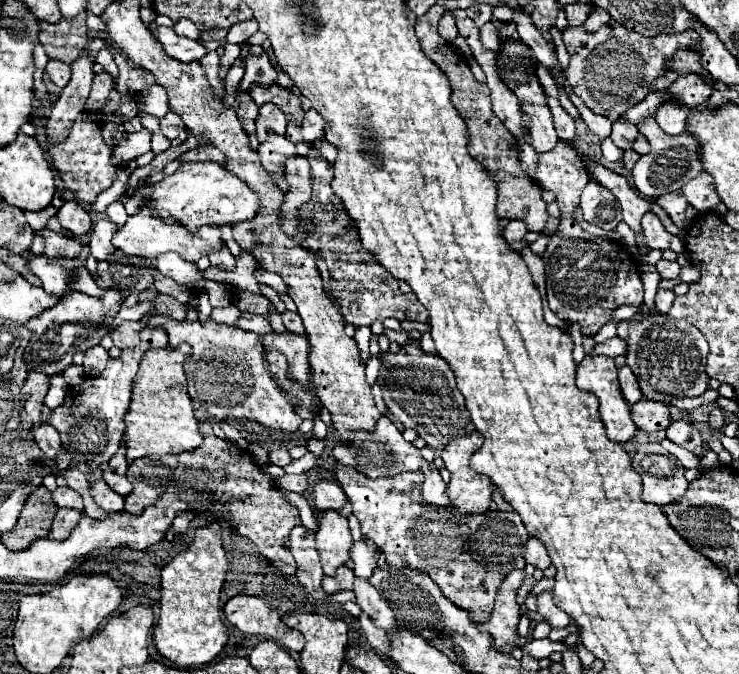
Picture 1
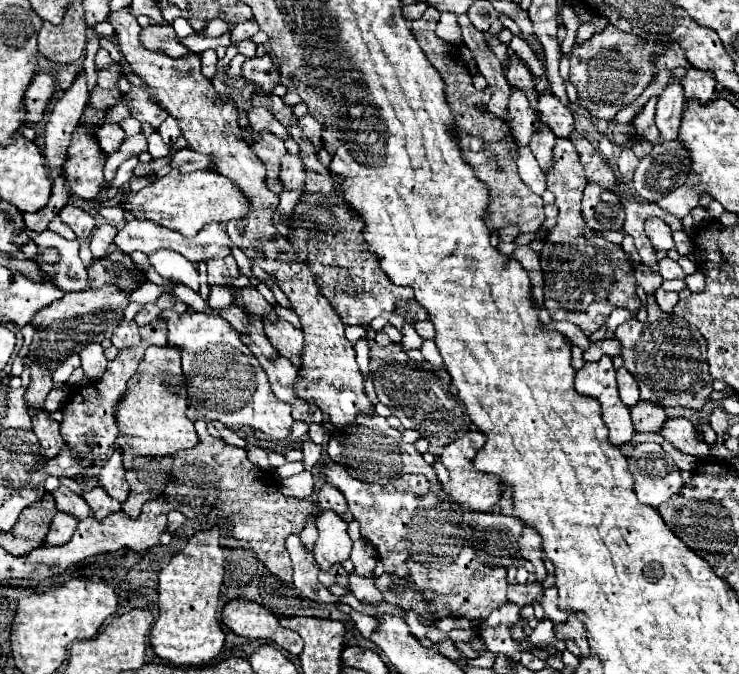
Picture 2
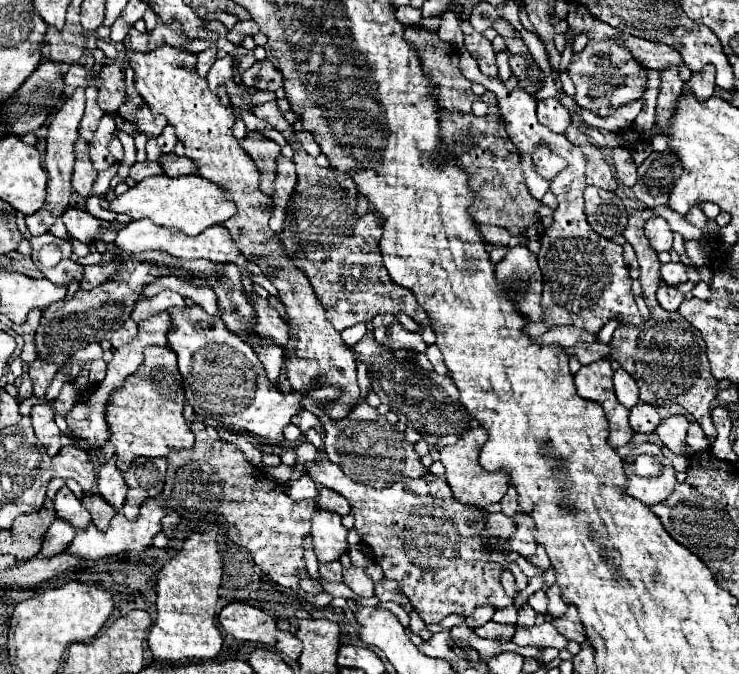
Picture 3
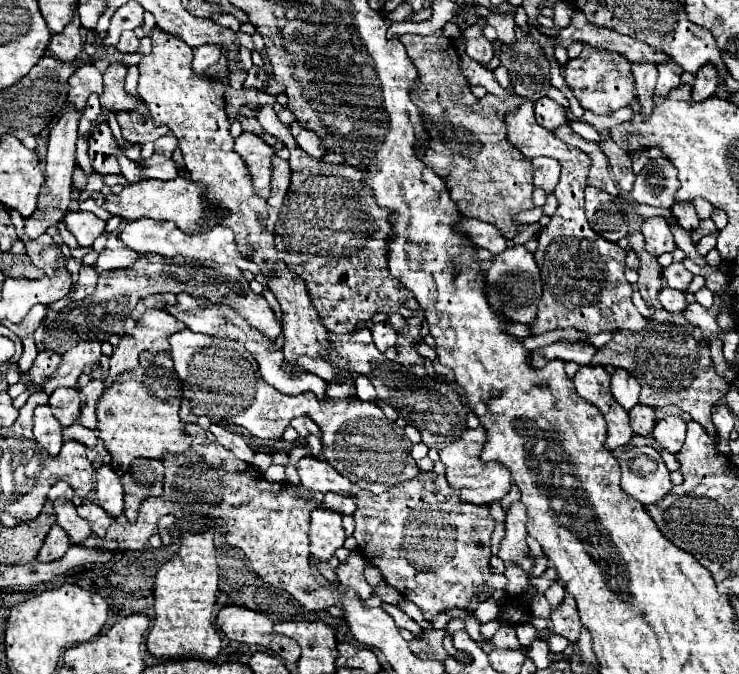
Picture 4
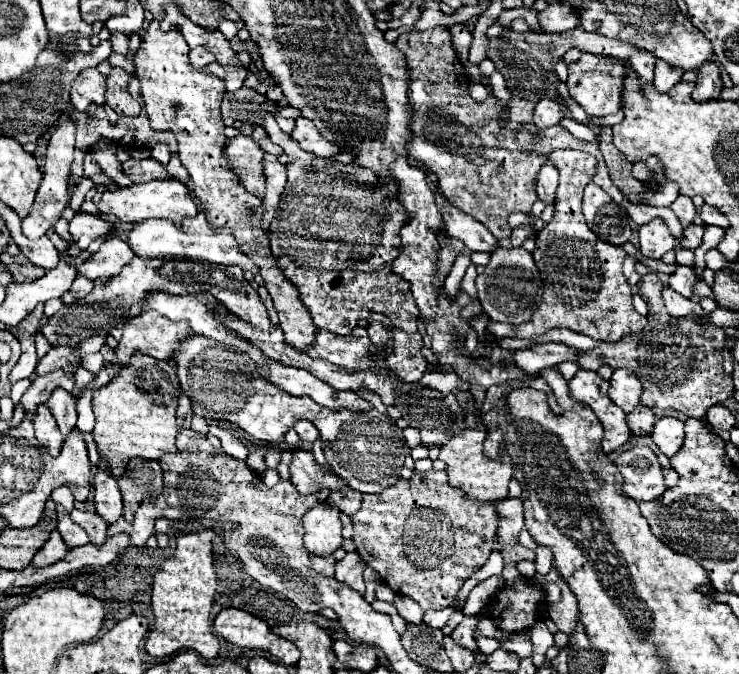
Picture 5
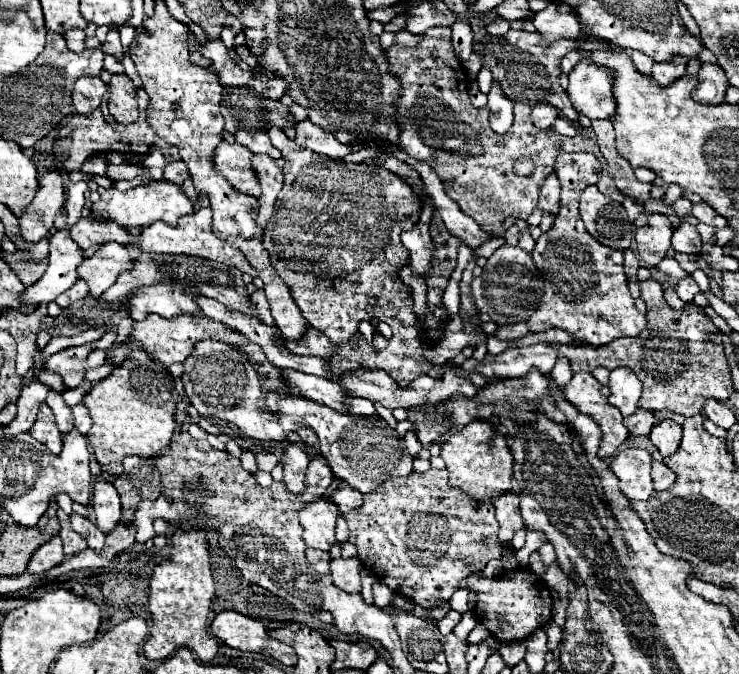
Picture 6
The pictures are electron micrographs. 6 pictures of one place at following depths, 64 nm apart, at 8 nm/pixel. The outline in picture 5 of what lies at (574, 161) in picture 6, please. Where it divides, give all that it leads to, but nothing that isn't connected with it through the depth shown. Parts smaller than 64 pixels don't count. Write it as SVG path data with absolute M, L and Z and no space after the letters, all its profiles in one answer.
M558 149L550 154L550 160L560 172L556 212L550 224L546 224L536 236L536 250L532 252L544 280L544 300L532 318L516 328L514 336L532 338L552 328L568 328L594 340L616 342L620 336L642 332L648 320L634 310L632 292L622 274L622 260L626 258L626 252L596 240L584 224L580 196L596 172L596 158L578 150Z

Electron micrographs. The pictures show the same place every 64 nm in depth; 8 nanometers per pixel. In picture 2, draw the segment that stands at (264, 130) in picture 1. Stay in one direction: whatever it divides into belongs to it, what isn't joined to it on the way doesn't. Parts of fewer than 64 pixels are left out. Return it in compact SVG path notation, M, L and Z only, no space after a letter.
M250 108L248 110L248 122L250 122L250 128L252 130L258 130L258 132L270 132L274 136L278 136L280 140L286 140L288 138L288 130L274 120L274 116L264 108Z

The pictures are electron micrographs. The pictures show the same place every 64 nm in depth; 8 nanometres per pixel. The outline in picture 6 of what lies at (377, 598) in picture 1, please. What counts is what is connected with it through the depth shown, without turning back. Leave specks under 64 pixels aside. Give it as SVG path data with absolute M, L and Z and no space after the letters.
M334 558L330 560L330 578L344 592L360 592L360 570L358 558Z

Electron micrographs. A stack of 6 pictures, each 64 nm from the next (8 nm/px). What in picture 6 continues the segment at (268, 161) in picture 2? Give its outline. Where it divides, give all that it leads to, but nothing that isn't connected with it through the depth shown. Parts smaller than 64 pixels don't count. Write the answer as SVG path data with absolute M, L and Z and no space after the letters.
M222 140L218 148L214 150L212 164L214 168L228 180L228 184L246 194L246 196L260 196L260 184L256 184L256 174L252 174L250 162L252 162L252 152L240 144L228 144Z

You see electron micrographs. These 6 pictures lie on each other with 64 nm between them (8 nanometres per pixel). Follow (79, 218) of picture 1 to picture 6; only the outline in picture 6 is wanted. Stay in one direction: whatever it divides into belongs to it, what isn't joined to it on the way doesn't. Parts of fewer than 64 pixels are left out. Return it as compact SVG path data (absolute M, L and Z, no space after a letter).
M80 218L80 222L72 228L72 240L82 248L88 250L92 244L106 244L106 242L118 242L122 246L130 246L134 242L134 236L120 228L118 224L112 222L104 222L104 224L96 224L94 220L88 218Z

